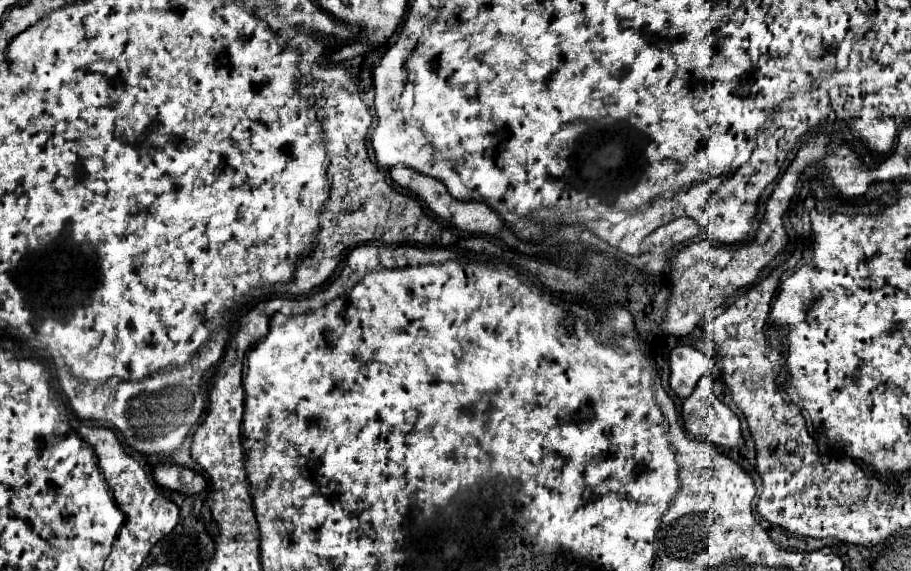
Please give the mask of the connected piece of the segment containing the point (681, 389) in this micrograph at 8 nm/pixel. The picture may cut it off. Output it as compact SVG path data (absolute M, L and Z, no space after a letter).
M676 346L670 356L670 386L680 398L688 398L698 380L710 370L710 360L690 346Z

